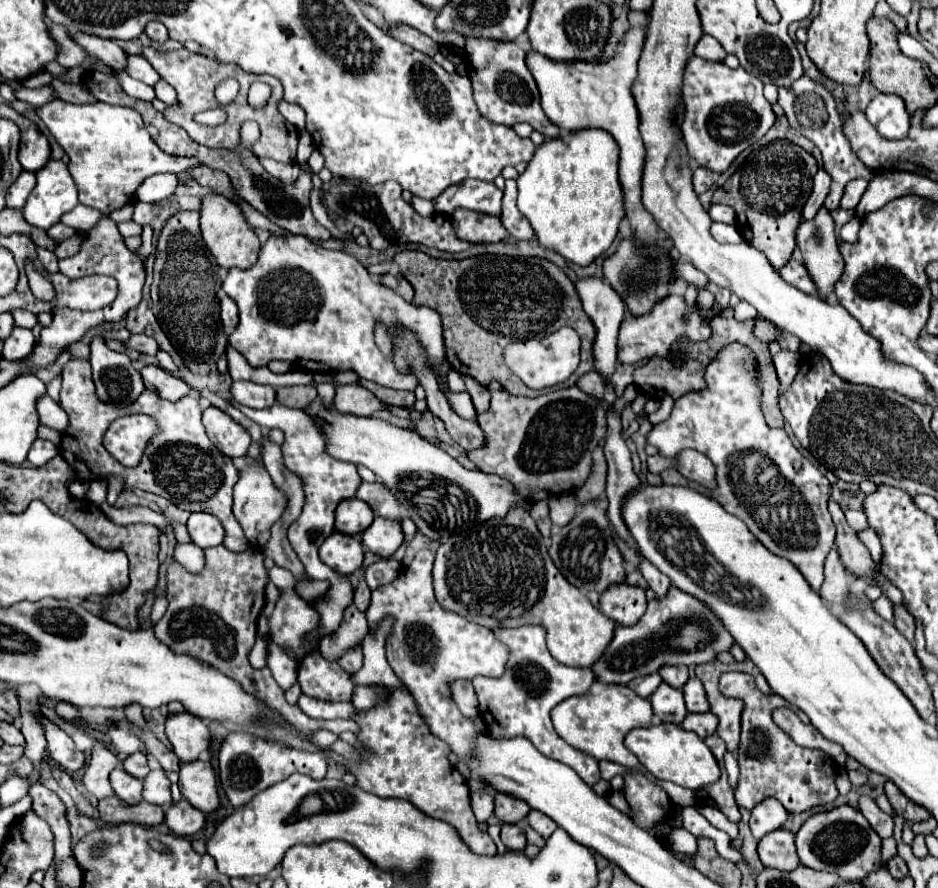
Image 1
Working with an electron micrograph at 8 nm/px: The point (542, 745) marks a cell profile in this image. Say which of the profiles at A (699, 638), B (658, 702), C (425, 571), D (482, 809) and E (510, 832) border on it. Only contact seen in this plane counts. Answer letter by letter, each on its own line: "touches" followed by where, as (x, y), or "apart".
A: touches (593, 674)
B: apart
C: touches (505, 662)
D: apart
E: apart

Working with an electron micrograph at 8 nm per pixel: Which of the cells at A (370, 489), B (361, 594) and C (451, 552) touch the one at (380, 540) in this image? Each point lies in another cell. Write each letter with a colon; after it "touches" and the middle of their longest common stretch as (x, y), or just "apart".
A: touches (388, 518)
B: apart
C: apart

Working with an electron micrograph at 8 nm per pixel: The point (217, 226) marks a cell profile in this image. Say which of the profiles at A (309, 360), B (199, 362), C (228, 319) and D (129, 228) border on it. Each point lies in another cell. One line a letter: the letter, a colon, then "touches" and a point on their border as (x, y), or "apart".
A: touches (247, 268)
B: touches (205, 242)
C: apart
D: apart

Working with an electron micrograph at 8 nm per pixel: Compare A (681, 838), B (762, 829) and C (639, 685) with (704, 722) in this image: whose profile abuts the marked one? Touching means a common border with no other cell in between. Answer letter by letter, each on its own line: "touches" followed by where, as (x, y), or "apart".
A: apart
B: apart
C: apart

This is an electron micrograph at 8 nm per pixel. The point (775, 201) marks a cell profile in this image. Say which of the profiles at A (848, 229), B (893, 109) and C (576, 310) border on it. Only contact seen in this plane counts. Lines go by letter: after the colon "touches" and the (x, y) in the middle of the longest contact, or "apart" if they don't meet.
A: apart
B: apart
C: apart

